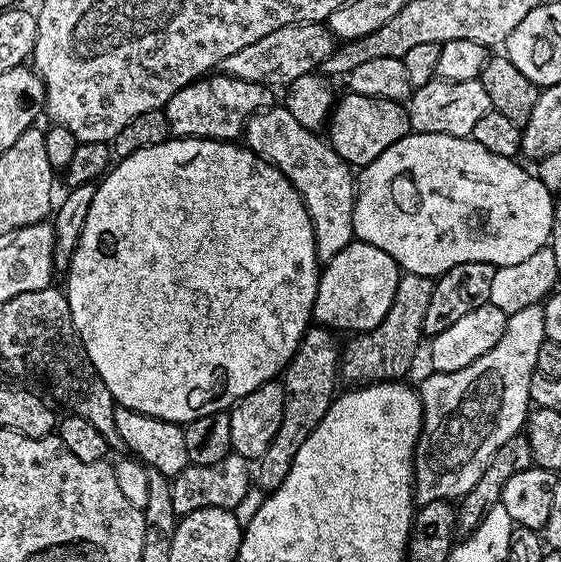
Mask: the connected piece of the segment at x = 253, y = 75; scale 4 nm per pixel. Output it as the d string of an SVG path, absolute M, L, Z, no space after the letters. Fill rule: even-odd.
M293 23L272 29L268 37L260 37L260 41L244 45L244 49L232 53L232 57L224 57L220 71L221 74L231 75L240 81L252 81L271 89L282 89L304 74L317 72L333 53L335 46L336 40L331 35L329 26L322 23Z

